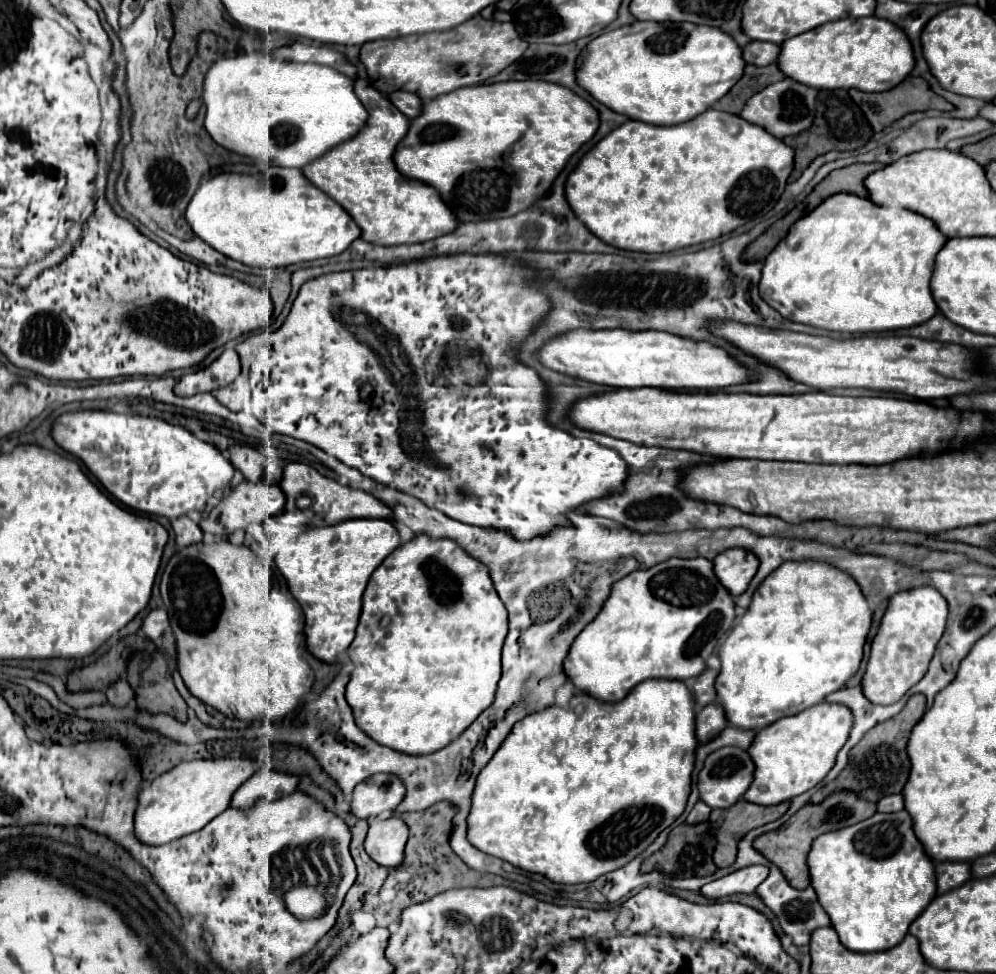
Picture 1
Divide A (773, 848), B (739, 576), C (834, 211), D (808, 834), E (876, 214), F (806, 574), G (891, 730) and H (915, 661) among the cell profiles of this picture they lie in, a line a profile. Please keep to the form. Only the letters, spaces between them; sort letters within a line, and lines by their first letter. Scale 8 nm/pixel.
A D
B
C E
F
G
H

